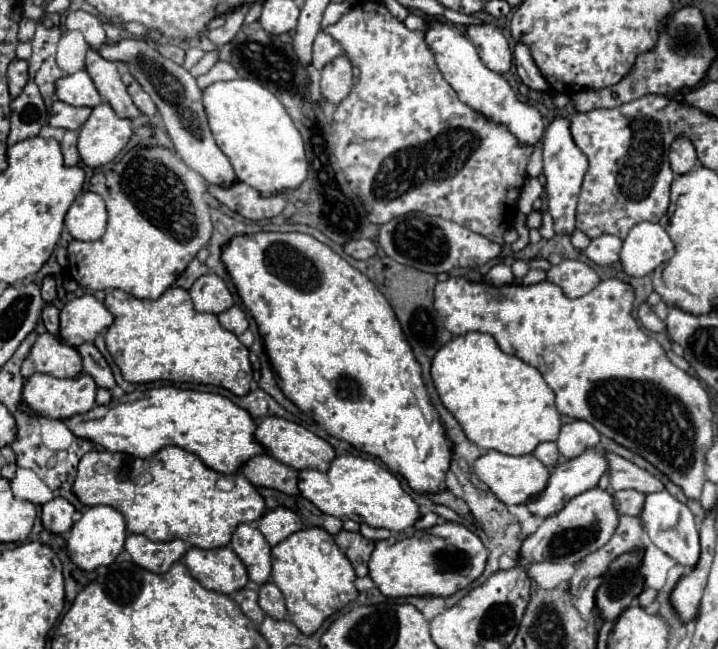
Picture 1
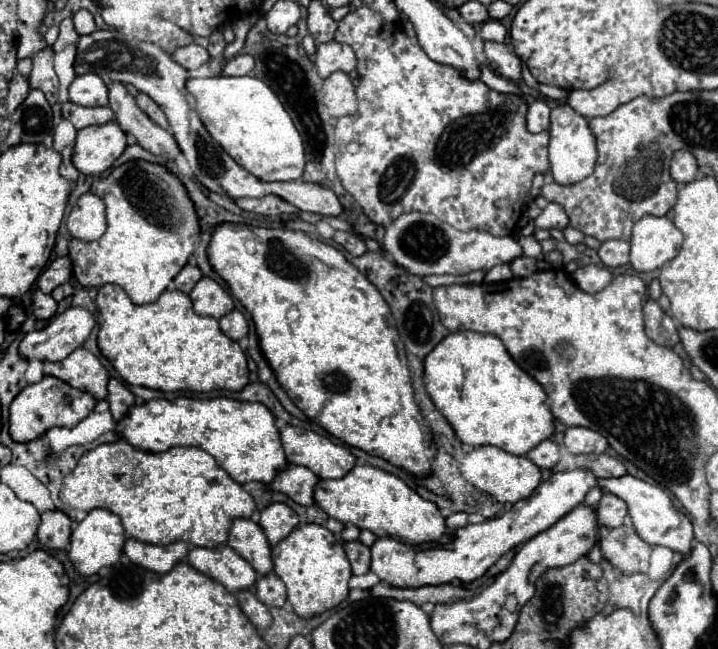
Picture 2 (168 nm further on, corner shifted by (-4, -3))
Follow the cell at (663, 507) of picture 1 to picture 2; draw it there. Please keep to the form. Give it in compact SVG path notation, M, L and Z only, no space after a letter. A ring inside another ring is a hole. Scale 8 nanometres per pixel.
M623 475L623 477L609 477L609 479L597 479L597 485L601 487L603 493L613 493L619 499L623 499L627 503L627 513L633 521L635 531L639 533L639 537L643 541L647 541L649 545L663 545L669 547L673 551L679 551L683 555L687 555L691 551L691 541L693 541L693 525L687 519L685 513L681 513L668 492L657 483L648 483L641 481L633 475Z

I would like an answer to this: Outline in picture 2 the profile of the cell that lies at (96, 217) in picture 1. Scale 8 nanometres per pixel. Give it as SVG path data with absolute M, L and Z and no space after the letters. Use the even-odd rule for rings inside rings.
M85 193L77 199L77 203L73 205L71 213L67 215L65 227L69 229L69 233L81 241L95 241L99 239L105 229L107 229L107 221L105 221L105 203L101 201L101 197L93 195L93 193Z

